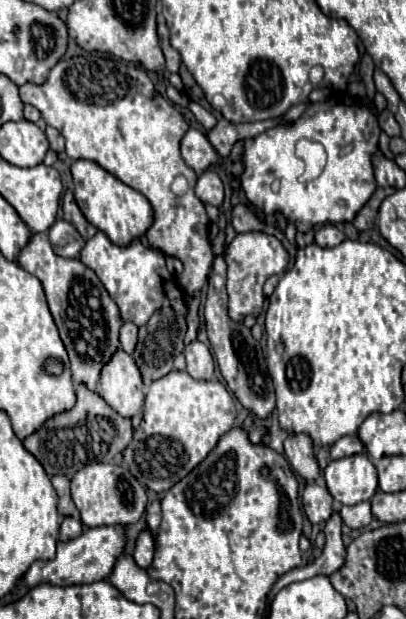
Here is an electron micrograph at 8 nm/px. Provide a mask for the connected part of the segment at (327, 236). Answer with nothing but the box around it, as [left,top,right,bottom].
[315,225,345,247]

